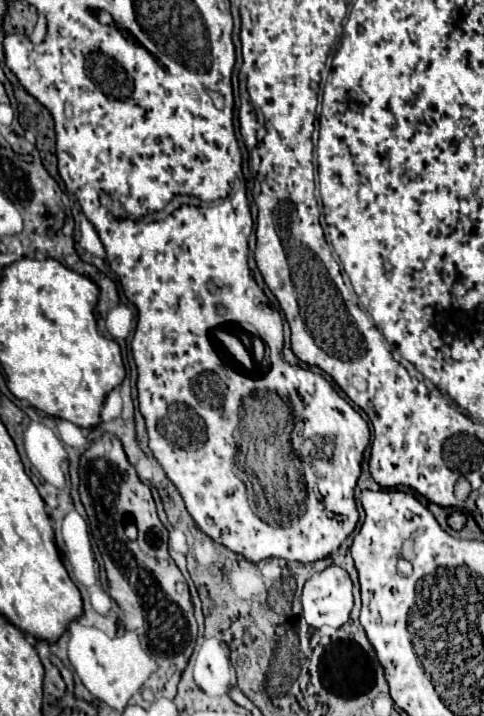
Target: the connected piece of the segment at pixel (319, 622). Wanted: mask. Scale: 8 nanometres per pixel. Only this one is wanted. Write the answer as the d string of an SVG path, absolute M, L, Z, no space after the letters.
M332 564L304 584L302 608L304 618L312 628L344 626L350 618L352 606L352 580L340 566Z

